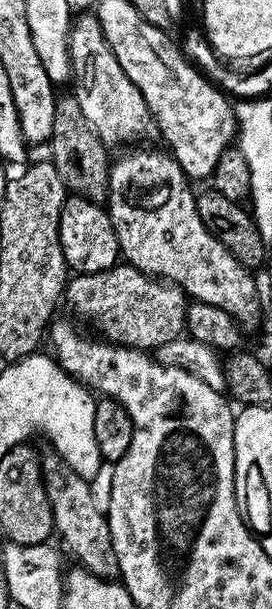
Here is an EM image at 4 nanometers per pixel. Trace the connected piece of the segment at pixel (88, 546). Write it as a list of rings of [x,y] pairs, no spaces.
[[[54,450],[47,451],[41,454],[41,469],[57,536],[64,539],[79,560],[77,562],[81,568],[104,580],[117,580],[120,568],[118,557],[114,554],[108,518],[94,497],[91,482],[74,472]]]

